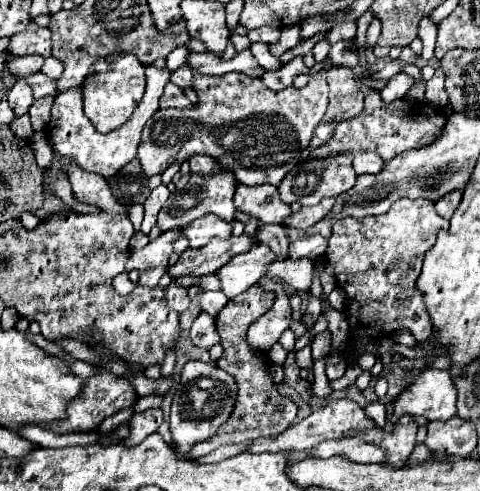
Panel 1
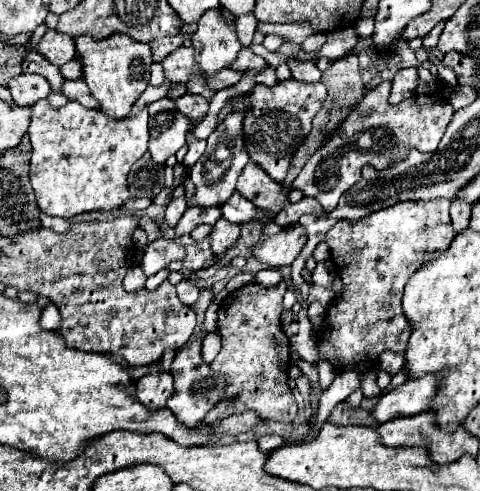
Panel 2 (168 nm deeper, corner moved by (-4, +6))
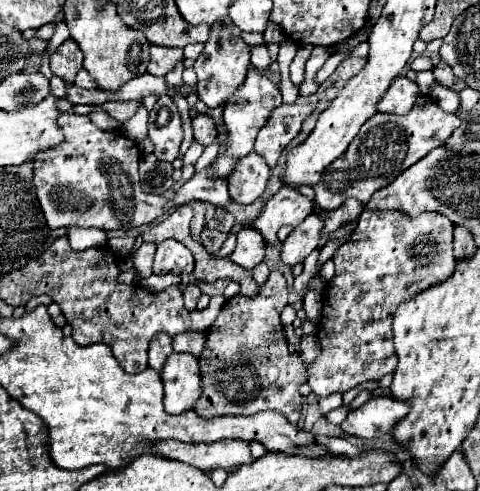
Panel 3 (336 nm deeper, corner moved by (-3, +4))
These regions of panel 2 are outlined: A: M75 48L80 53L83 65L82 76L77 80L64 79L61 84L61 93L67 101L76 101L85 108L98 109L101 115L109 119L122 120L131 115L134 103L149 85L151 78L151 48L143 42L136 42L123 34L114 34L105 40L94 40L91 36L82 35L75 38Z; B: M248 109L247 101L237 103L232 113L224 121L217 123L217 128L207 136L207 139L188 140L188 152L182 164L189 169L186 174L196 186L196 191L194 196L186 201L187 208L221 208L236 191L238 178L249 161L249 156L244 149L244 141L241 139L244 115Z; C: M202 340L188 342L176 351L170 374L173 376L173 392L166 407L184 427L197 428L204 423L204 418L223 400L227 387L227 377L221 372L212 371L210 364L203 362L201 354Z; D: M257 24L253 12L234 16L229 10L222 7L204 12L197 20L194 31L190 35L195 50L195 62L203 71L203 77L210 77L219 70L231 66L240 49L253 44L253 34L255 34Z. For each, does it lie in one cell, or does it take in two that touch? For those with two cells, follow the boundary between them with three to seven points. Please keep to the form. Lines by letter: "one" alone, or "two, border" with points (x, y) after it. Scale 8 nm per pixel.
A: two, border (82, 77), (83, 82), (88, 88), (88, 93), (96, 101), (98, 108)
B: two, border (207, 139), (205, 149), (199, 158), (188, 168)
C: one
D: two, border (235, 16), (235, 34), (243, 46)

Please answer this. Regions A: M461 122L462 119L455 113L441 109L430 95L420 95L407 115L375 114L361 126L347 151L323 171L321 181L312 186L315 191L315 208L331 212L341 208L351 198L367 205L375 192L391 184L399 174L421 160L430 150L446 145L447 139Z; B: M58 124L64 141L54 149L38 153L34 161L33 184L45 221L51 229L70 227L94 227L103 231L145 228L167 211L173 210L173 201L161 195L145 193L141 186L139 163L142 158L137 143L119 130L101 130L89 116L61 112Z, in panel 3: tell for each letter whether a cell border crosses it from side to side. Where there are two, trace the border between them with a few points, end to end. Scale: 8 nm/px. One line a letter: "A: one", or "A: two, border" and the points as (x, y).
A: one
B: one

